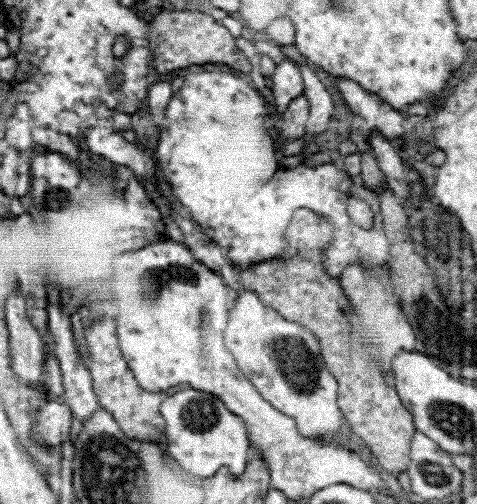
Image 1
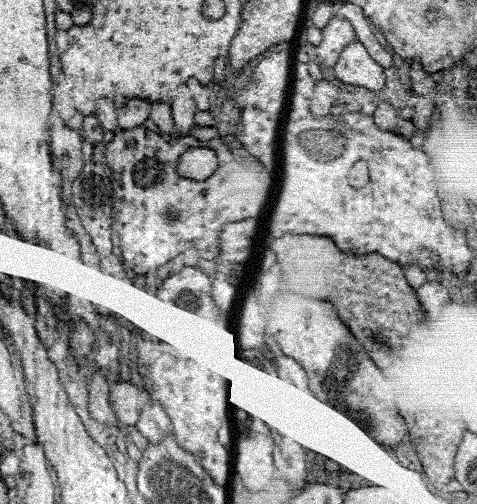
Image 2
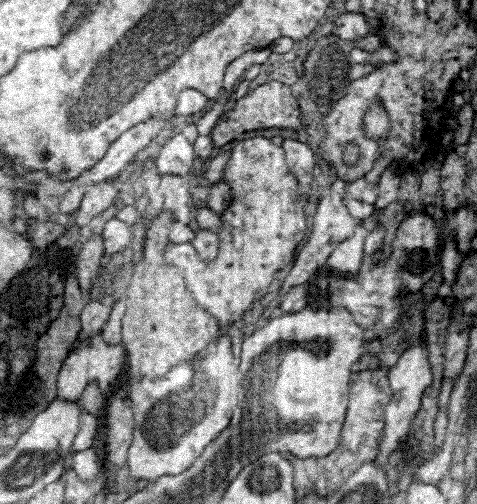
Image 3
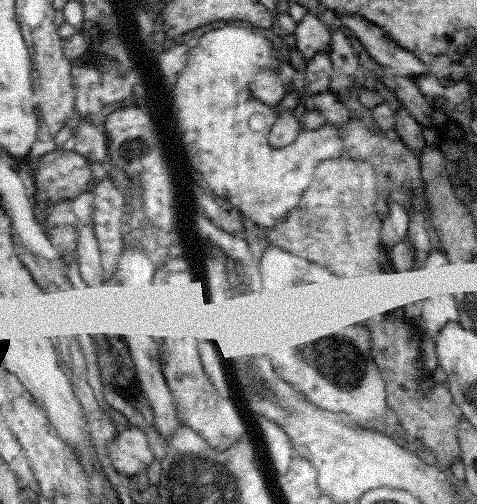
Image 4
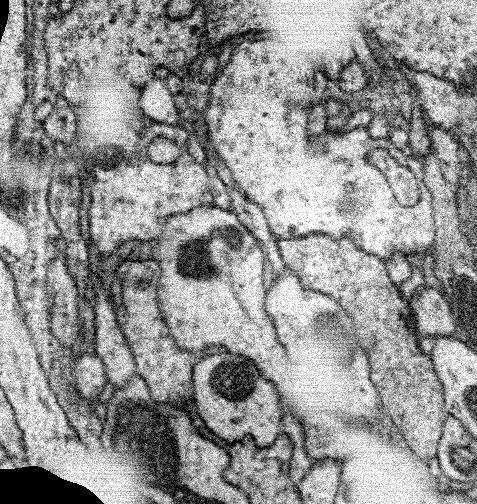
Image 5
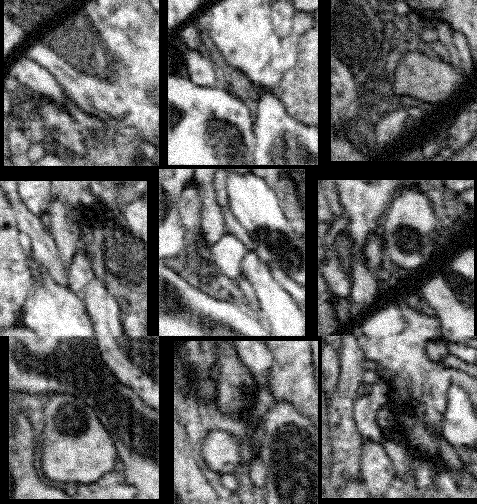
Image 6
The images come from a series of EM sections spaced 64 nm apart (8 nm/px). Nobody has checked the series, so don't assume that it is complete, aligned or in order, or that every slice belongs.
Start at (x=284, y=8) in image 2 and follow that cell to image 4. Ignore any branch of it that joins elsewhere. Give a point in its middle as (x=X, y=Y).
(x=200, y=1)

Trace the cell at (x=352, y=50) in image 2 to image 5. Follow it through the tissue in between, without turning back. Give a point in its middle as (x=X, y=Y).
(x=352, y=78)

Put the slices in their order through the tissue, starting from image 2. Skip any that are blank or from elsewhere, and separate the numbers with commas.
2, 5, 1, 4, 3, 6

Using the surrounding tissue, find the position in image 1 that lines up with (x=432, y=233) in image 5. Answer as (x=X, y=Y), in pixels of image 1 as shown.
(x=391, y=255)

